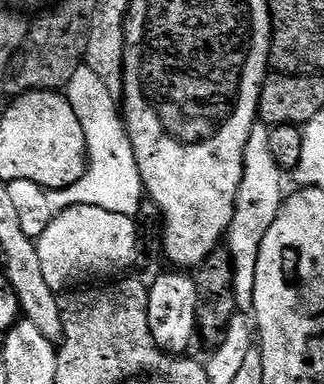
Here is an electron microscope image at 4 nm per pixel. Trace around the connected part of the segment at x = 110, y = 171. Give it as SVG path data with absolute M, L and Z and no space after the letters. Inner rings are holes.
M85 63L79 65L72 75L65 87L64 96L72 103L72 111L76 111L80 127L84 127L86 173L67 189L53 190L49 194L52 207L55 211L71 209L77 205L104 207L104 211L137 218L143 212L141 209L144 190L140 179L140 167L136 163L136 155L126 133L124 113L119 102L108 91L108 87L104 87L100 75L96 75L96 71L92 71Z

